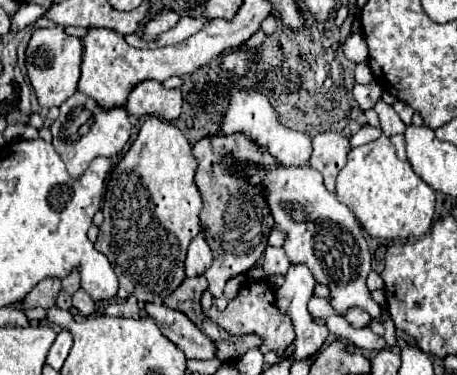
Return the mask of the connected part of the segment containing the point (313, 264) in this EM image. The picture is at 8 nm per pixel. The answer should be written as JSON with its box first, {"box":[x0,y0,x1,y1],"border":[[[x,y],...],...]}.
{"box":[243,166,383,324],"border":[[[273,166],[267,170],[247,168],[243,176],[253,184],[265,184],[265,198],[269,200],[275,226],[285,234],[283,248],[289,260],[309,264],[315,280],[331,290],[331,306],[339,314],[357,306],[363,308],[371,320],[383,324],[383,308],[371,298],[365,286],[367,274],[371,272],[371,254],[353,212],[325,188],[323,176],[311,166]]]}

